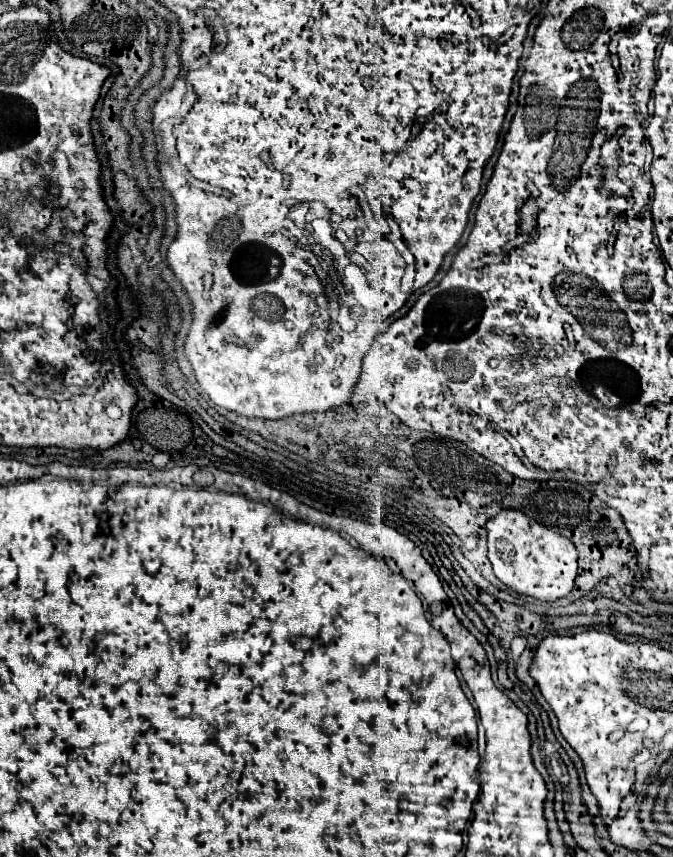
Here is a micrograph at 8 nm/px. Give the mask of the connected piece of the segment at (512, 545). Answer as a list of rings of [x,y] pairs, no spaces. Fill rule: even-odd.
[[[501,509],[489,519],[485,529],[489,539],[489,561],[499,581],[539,601],[557,601],[571,593],[577,575],[577,549],[571,539],[547,529],[519,509]]]

